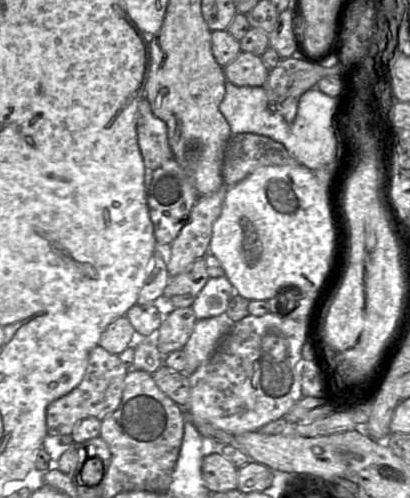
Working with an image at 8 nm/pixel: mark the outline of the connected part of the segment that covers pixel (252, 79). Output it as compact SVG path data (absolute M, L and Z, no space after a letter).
M241 51L223 71L226 80L237 87L262 87L270 70L264 65L261 56Z

